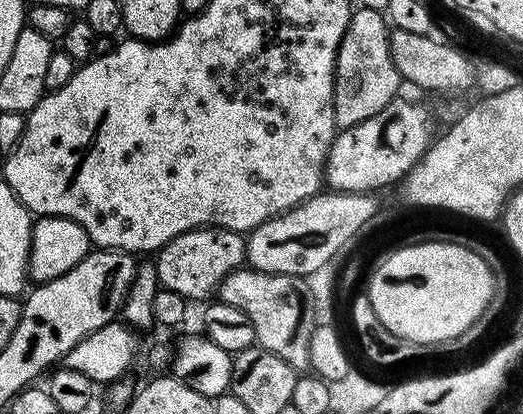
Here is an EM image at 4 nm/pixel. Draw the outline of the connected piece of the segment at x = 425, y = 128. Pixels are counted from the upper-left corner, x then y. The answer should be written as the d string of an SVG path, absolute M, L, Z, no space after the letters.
M396 98L364 123L344 127L336 134L324 168L324 180L332 190L379 193L390 183L398 184L425 154L433 142L431 115L421 104L403 98Z

